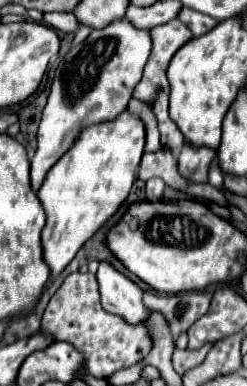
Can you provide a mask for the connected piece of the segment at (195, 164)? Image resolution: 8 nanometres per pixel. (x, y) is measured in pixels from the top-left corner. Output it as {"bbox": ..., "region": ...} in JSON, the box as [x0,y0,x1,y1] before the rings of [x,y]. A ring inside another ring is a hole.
{"bbox":[178,141,214,183],"region":[[[186,141],[180,151],[180,157],[178,157],[178,167],[180,167],[180,173],[190,183],[206,183],[208,165],[212,159],[214,159],[214,149],[188,145],[188,141]]]}

